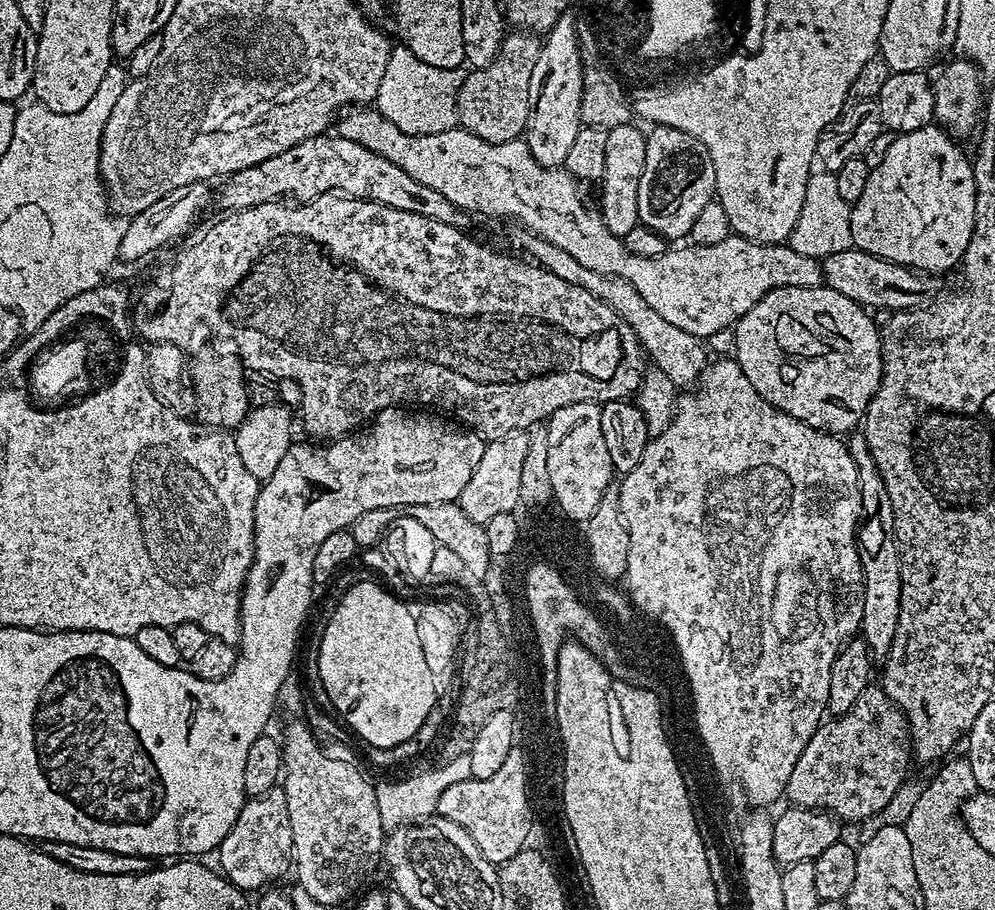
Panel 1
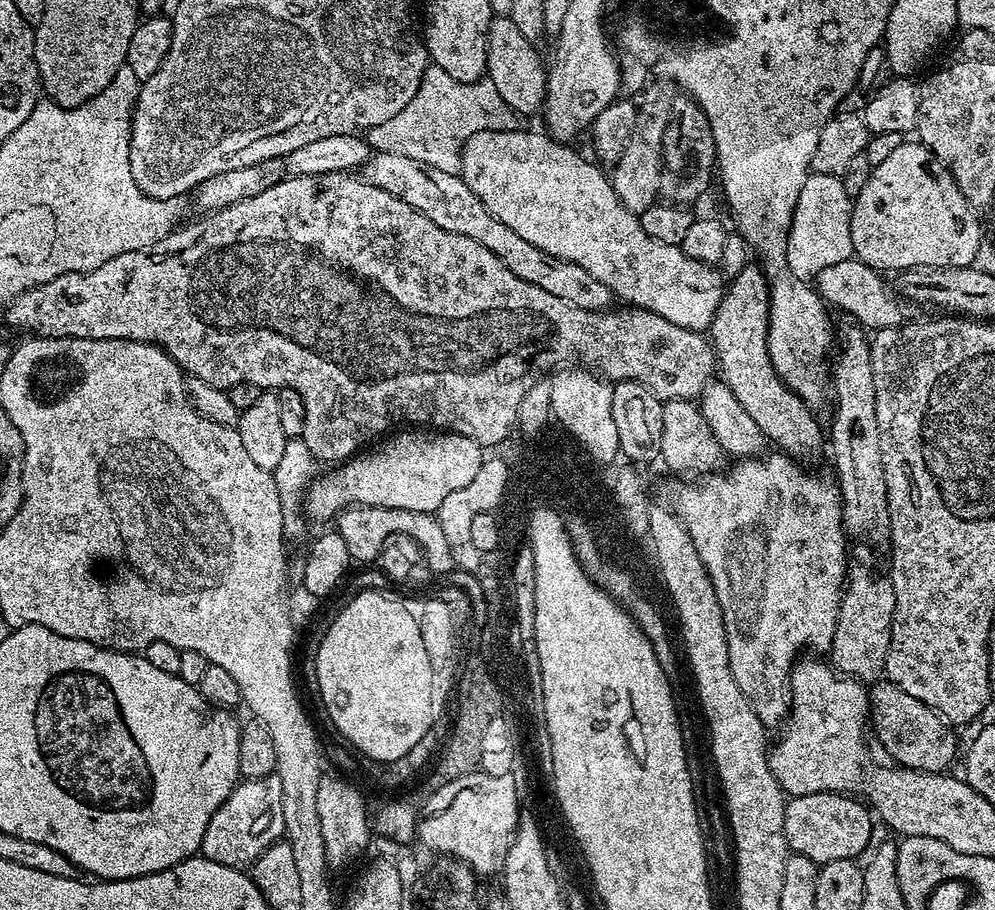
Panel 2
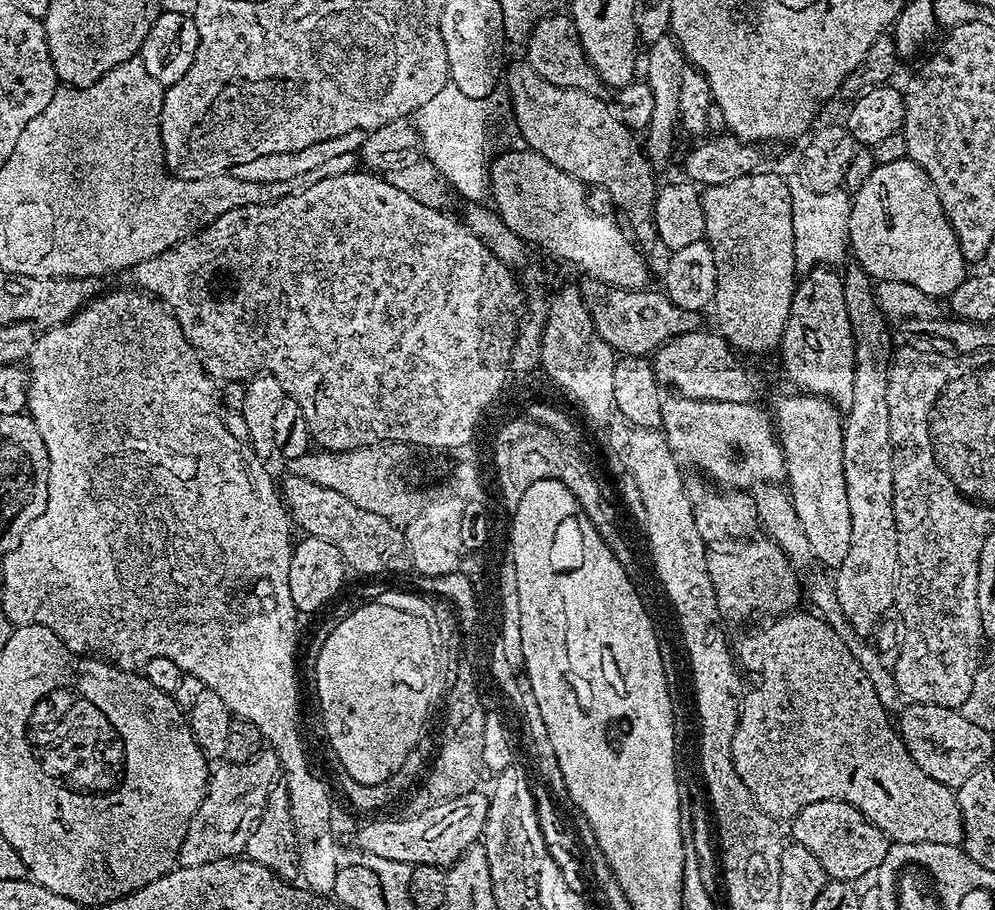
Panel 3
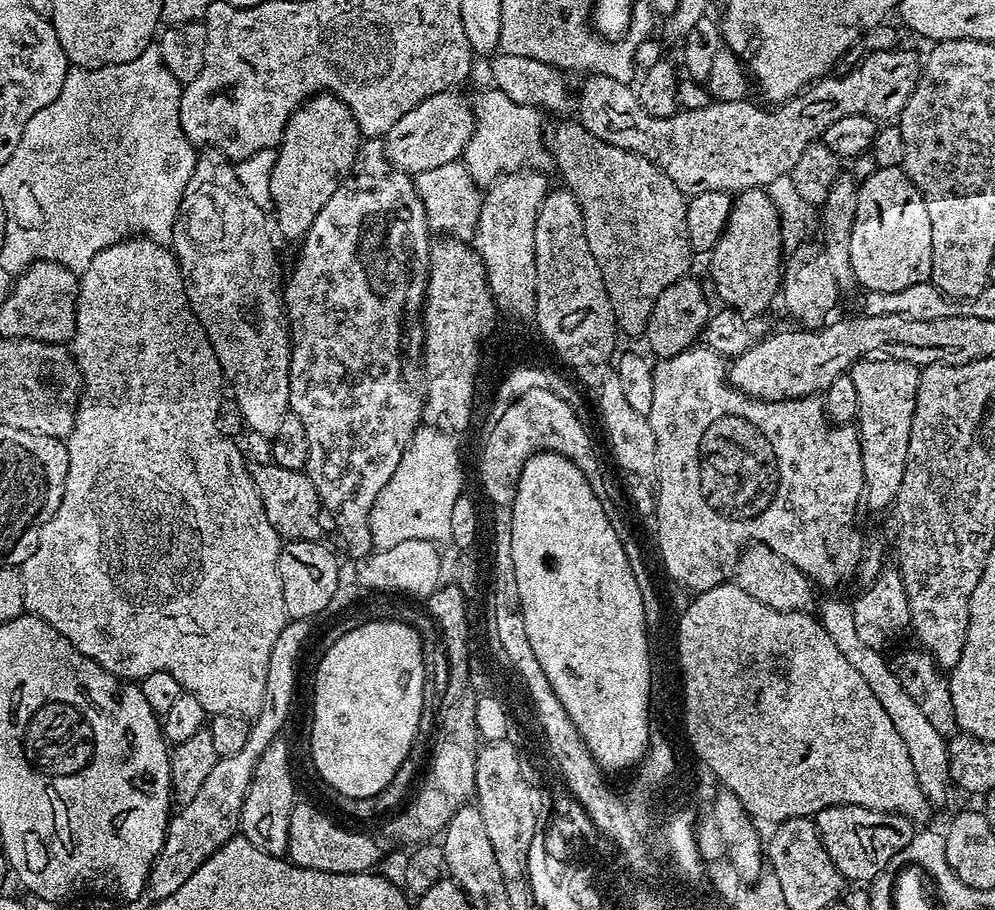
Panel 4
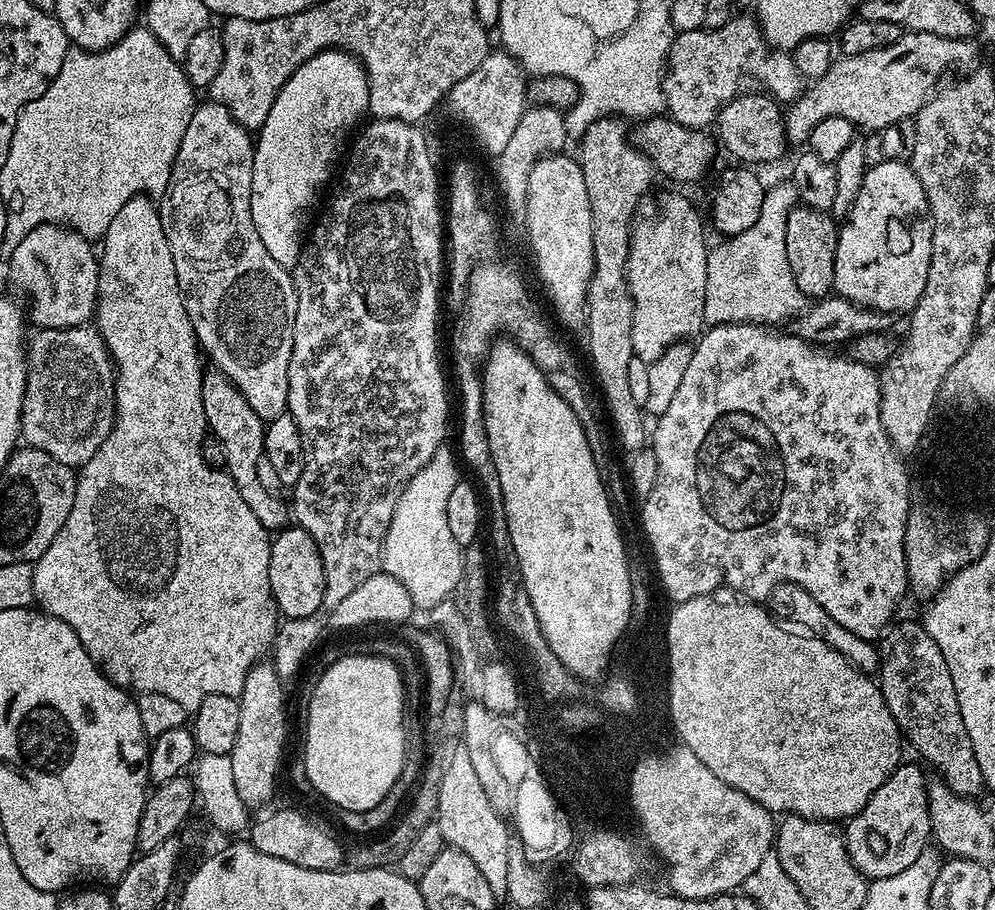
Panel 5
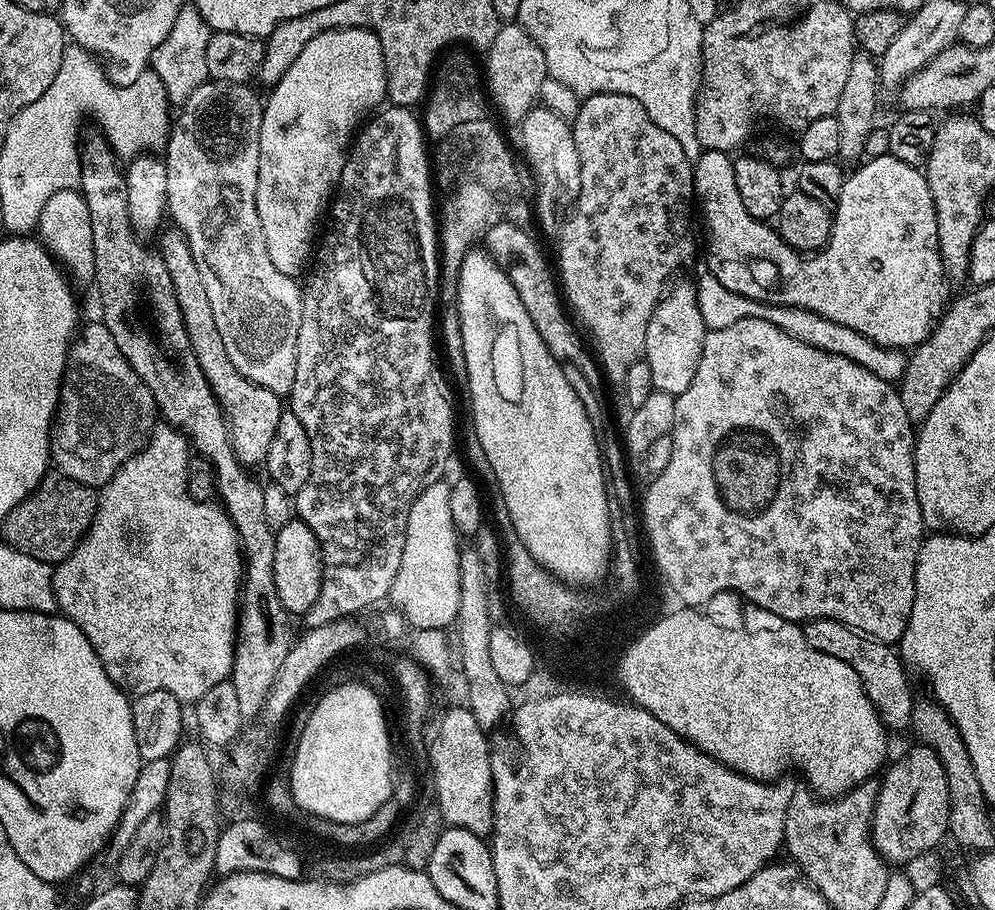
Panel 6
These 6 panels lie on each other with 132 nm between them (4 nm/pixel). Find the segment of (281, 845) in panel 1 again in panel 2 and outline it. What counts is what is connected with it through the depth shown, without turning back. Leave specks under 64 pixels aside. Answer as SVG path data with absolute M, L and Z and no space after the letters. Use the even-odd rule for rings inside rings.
M275 774L257 780L241 779L231 794L214 810L206 834L202 834L199 855L241 870L247 869L271 844L284 834L282 778Z

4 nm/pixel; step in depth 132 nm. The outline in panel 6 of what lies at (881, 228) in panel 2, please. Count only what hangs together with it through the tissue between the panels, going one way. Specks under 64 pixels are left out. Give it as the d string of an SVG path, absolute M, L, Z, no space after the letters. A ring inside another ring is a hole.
M704 150L701 151L700 157L694 162L692 170L694 200L698 205L699 215L700 212L704 215L704 228L708 231L708 264L706 264L706 268L707 271L712 273L714 278L718 278L722 282L722 286L726 286L726 290L734 290L734 294L749 296L751 300L758 300L762 304L781 304L787 308L810 310L830 322L838 322L838 326L850 326L850 330L870 338L876 344L881 344L884 348L911 350L917 344L921 344L923 340L927 340L940 317L944 315L945 307L949 303L950 295L948 296L948 287L950 287L950 281L944 275L944 263L942 262L940 247L938 246L938 218L934 210L934 198L930 194L928 180L920 168L910 166L906 162L898 162L898 158L889 155L873 156L865 159L863 161L865 164L857 172L849 171L844 177L842 194L838 198L834 209L832 233L827 244L819 252L805 254L795 252L782 239L780 233L776 231L771 223L754 219L749 211L746 210L745 203L742 202L742 197L738 194L738 186L734 182L734 166L732 161L733 157L727 152Z

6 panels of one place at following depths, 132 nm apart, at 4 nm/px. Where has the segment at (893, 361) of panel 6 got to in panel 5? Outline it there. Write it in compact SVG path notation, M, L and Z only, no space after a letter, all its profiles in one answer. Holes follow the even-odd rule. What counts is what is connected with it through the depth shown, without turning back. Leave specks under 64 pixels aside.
M776 184L765 191L762 210L754 226L737 236L729 236L717 246L709 247L706 258L705 325L763 324L791 321L806 307L806 297L798 290L794 274L790 274L790 258L786 254L788 215L798 207L796 185Z

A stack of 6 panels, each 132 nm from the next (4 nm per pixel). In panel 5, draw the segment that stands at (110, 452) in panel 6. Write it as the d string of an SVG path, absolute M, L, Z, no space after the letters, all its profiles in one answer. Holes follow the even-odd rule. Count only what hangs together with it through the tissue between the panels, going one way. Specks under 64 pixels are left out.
M85 326L83 328L42 328L35 333L37 336L27 341L26 344L26 375L24 378L24 401L22 402L22 414L20 415L20 434L23 443L30 448L37 448L50 458L58 458L68 468L76 470L83 466L106 442L106 438L112 433L112 427L116 425L116 365L112 362L112 355L108 353L108 347L95 327Z

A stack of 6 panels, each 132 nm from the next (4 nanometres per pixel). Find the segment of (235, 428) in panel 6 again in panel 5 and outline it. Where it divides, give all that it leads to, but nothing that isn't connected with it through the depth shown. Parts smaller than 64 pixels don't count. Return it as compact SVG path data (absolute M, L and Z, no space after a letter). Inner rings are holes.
M219 370L205 371L202 378L202 400L204 413L208 419L209 429L218 439L222 439L226 446L226 471L232 476L234 486L238 486L238 494L254 510L254 518L262 522L262 526L269 530L279 530L289 523L290 508L279 500L280 496L271 492L258 482L255 474L258 449L264 442L265 421L258 418L258 414L250 408L250 402L226 378L226 374Z

